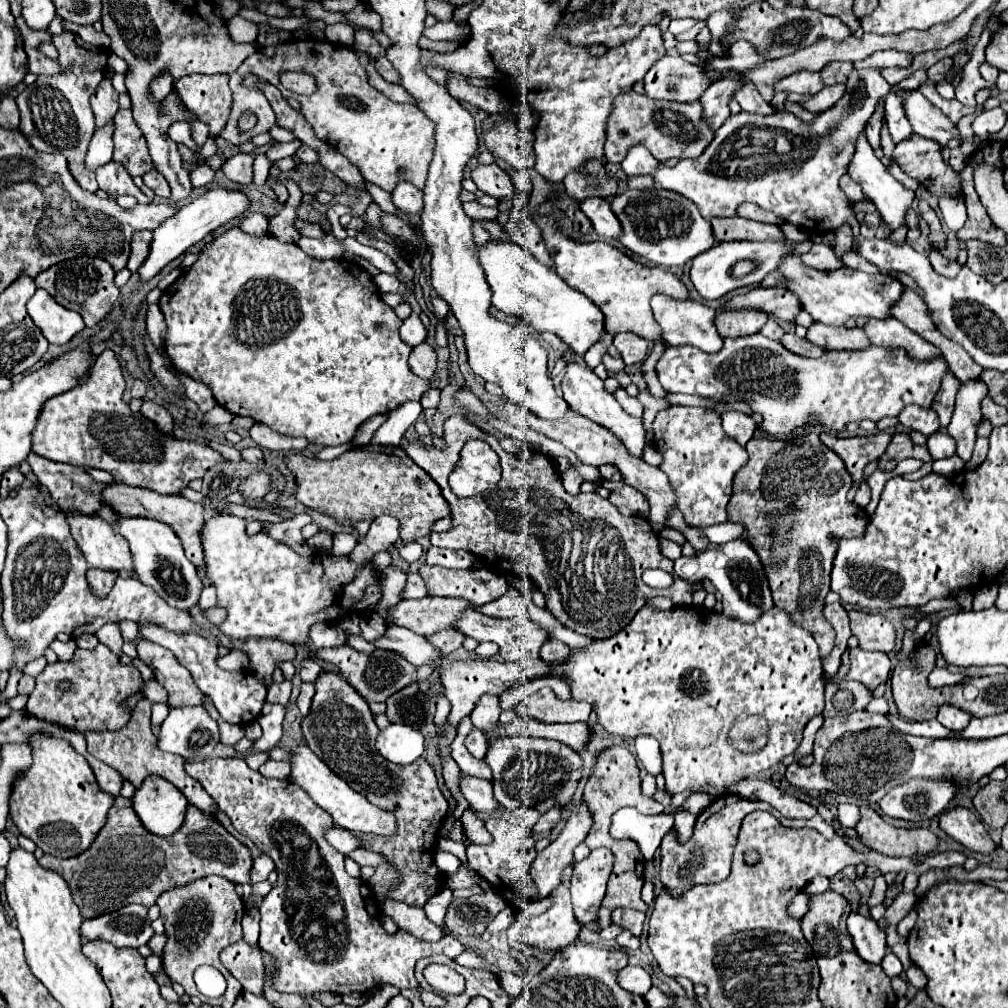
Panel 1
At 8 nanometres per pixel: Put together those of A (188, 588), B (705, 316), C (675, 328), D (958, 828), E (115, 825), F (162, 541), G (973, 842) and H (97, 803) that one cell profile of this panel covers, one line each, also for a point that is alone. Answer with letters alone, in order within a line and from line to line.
A F
B C
D G
E
H

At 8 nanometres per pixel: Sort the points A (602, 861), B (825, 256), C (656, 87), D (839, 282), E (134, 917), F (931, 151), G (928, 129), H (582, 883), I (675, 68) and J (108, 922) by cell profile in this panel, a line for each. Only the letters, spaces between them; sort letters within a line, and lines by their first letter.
A H
B
C I
D
E J
F
G

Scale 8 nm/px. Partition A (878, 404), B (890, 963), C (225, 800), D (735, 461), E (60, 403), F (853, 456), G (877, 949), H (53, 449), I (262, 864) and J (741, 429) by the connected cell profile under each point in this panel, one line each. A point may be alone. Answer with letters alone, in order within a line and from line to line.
A
B
C
D
E H
F
G
I
J

